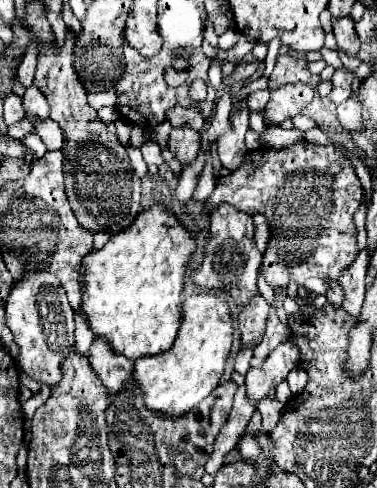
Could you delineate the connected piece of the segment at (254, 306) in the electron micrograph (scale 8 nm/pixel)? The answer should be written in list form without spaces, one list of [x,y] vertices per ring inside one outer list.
[[[261,294],[249,302],[247,310],[245,308],[241,310],[239,320],[237,320],[239,330],[241,330],[241,348],[255,350],[261,344],[267,316],[269,316],[269,304],[265,302]]]

